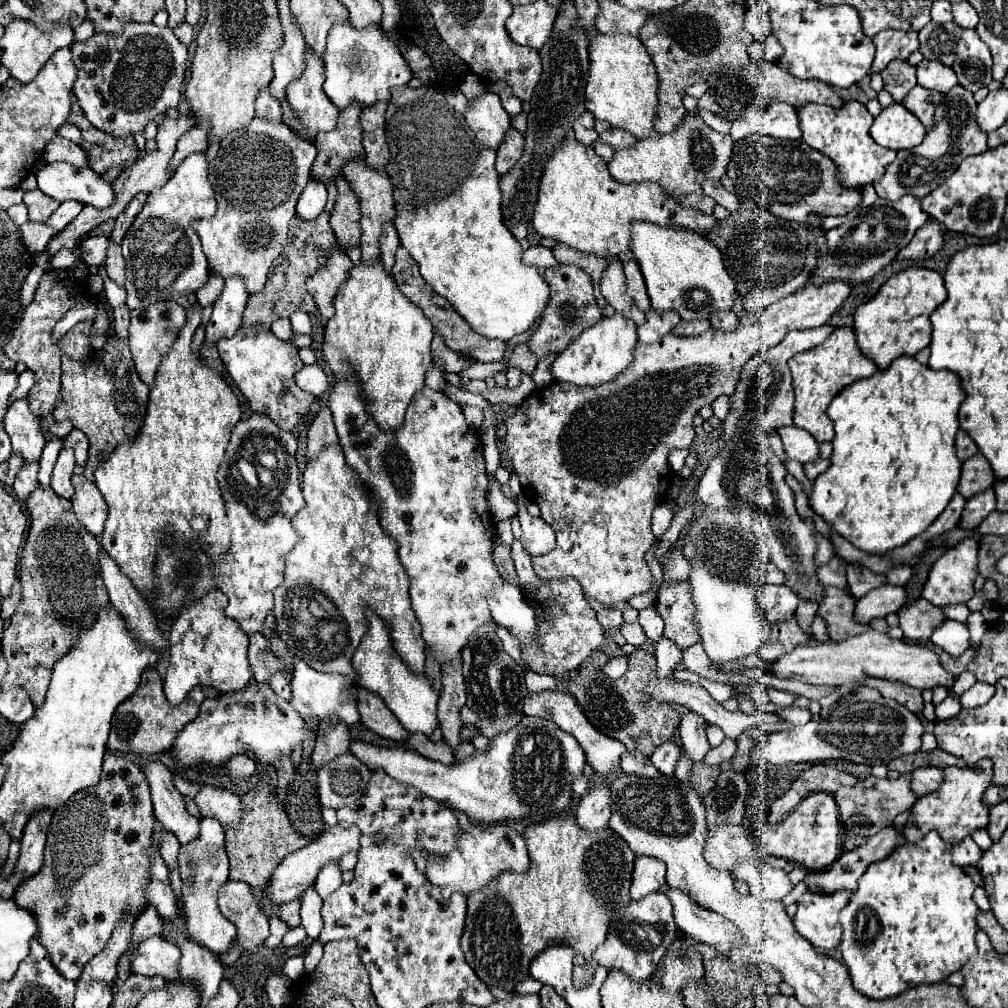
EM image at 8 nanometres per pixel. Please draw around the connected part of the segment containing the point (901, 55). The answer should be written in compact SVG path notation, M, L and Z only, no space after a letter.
M883 30L873 38L873 44L877 48L875 60L871 64L869 74L877 74L891 60L907 60L911 52L919 48L917 32L901 32L901 30Z

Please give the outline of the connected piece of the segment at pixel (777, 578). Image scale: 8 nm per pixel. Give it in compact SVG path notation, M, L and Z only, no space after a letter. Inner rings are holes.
M773 564L765 566L765 578L763 580L767 584L783 584L783 578L785 578L785 574L781 570L777 570Z

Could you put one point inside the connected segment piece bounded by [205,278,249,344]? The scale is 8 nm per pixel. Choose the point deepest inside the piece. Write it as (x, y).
(226, 319)

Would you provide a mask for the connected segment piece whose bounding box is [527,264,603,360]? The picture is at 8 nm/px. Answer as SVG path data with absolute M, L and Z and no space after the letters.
M569 264L569 266L547 268L545 282L549 284L551 298L543 310L543 318L539 326L533 330L533 334L527 340L527 346L537 356L537 360L543 360L549 354L563 352L585 328L591 328L595 322L603 318L601 308L597 306L593 296L591 276L587 276L579 266Z

